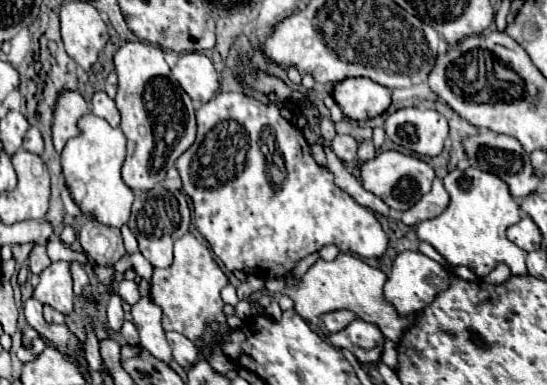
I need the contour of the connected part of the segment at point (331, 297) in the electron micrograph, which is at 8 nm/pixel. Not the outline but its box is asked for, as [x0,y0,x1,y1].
[265,253,417,341]

